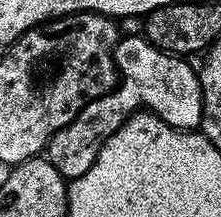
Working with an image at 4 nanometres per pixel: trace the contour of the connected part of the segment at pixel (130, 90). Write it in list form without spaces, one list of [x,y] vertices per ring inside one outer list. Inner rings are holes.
[[[132,34],[121,37],[116,43],[116,65],[122,74],[122,81],[117,85],[116,89],[109,94],[101,94],[99,98],[95,98],[90,104],[86,104],[86,108],[82,108],[82,112],[78,112],[78,116],[74,116],[74,120],[70,120],[70,124],[66,124],[66,128],[62,128],[58,132],[54,132],[54,136],[49,140],[46,147],[46,157],[50,164],[54,164],[54,168],[58,168],[58,172],[65,180],[71,180],[82,176],[94,164],[94,160],[98,156],[98,152],[106,144],[106,140],[110,136],[114,136],[114,132],[118,132],[122,128],[122,124],[127,122],[133,114],[144,111],[149,114],[156,114],[167,126],[173,126],[175,130],[192,132],[199,127],[202,120],[202,88],[200,87],[200,76],[197,67],[191,66],[189,59],[184,56],[168,54],[165,50],[156,47],[155,41],[139,38],[138,35]]]

